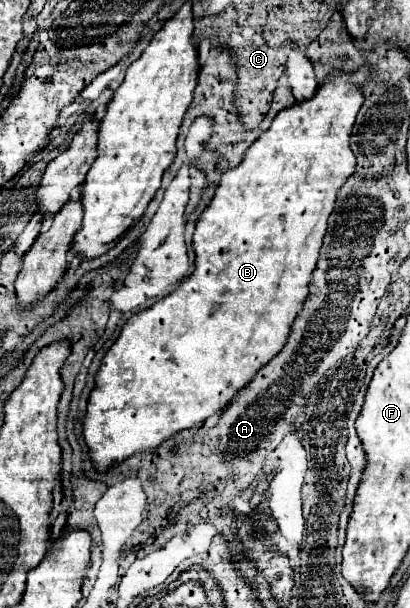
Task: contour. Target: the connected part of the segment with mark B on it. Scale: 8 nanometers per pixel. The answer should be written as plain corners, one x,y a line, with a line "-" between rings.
363,68
363,70
355,72
355,74
333,72
329,76
329,80
315,92
315,96
311,100
299,102
299,104
279,112
275,116
271,128
267,132
263,132
261,138
255,140
249,146
249,150
245,152
241,164
237,168
233,168
233,170
223,172
221,182
219,182
219,186
215,190
215,196
211,198
211,202
201,212
201,216
199,216
199,220
195,224
195,234
193,234
195,268
193,268
193,272
169,296
165,296
163,300
157,300
151,308
145,308
145,310
137,312
135,316
131,316
127,320
127,324
123,326
119,338
113,342
113,346
109,348
109,352
101,360
101,368
99,368
99,372
95,376
95,388
89,394
87,414
83,418
83,440
85,440
87,448
89,448
89,458
91,458
93,468
97,472
107,472
115,464
121,464
123,460
131,458
137,452
153,452
155,448
159,448
165,440
173,438
175,434
179,434
183,430
189,430
189,428
195,428
195,426
203,424
209,416
213,416
215,412
225,410
237,398
237,394
243,388
249,386
253,376
263,366
267,366
271,358
275,358
283,350
283,346
287,344
289,332
293,328
293,322
299,316
299,312
303,310
303,304
305,304
305,300
309,296
311,272
317,266
317,256
319,256
321,240
323,240
323,236
327,232
329,214
335,208
337,190
355,172
355,156
353,156
353,152
349,148
349,136
351,136
351,128
355,124
355,116
357,116
357,112
359,112
359,108
363,104
361,84
365,82
367,76
369,76
369,68

